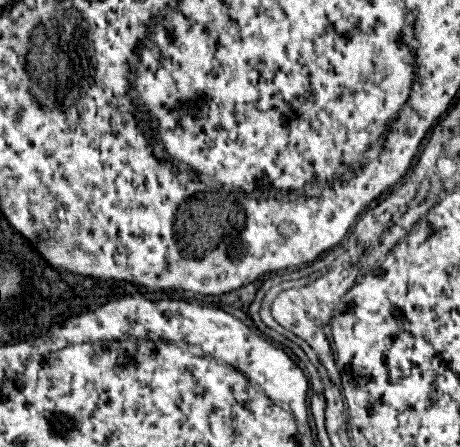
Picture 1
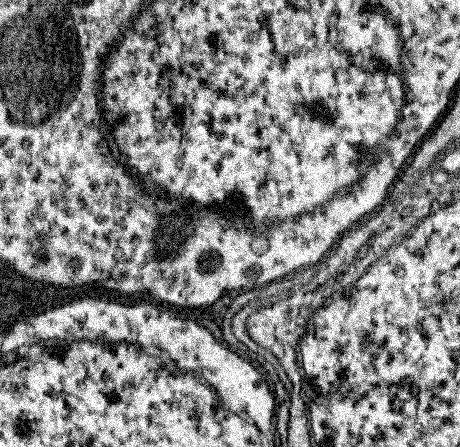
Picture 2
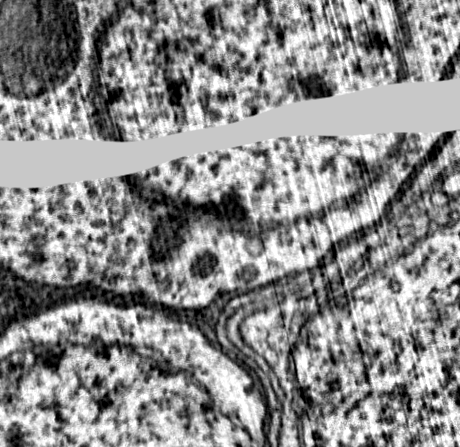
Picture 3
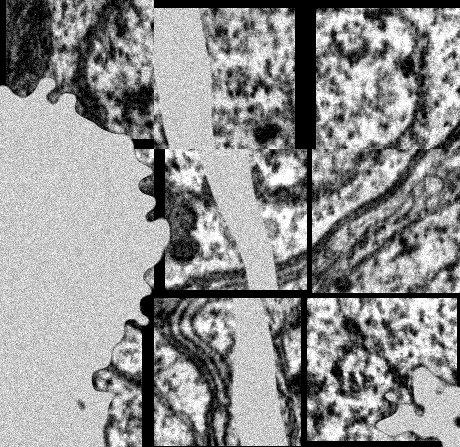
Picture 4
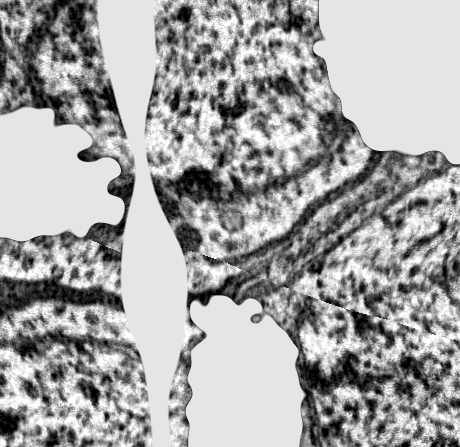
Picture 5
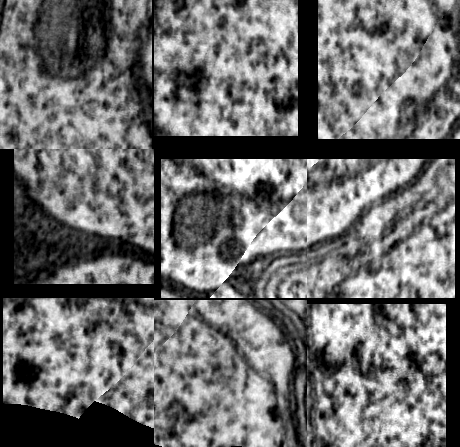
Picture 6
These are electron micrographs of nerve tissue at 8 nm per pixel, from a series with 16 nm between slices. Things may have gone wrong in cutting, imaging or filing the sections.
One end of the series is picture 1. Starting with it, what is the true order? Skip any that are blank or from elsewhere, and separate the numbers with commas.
1, 4, 6, 5, 2, 3

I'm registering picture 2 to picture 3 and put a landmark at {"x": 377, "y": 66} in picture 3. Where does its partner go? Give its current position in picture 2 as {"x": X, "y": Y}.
{"x": 382, "y": 92}

